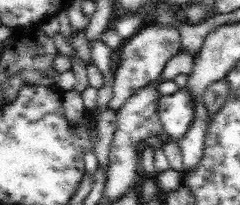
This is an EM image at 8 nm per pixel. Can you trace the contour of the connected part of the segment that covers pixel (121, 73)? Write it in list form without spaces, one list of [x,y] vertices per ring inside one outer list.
[[[157,26],[144,27],[131,39],[124,41],[119,47],[120,54],[112,85],[114,94],[108,106],[118,110],[139,88],[157,79],[167,60],[181,47],[181,39],[176,30]]]

